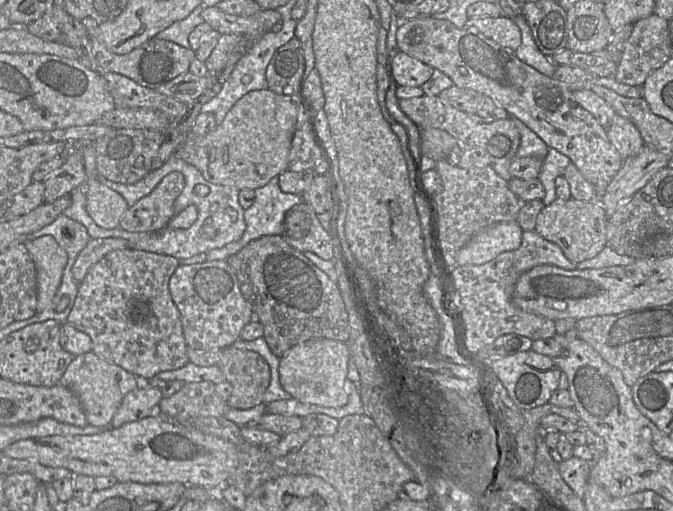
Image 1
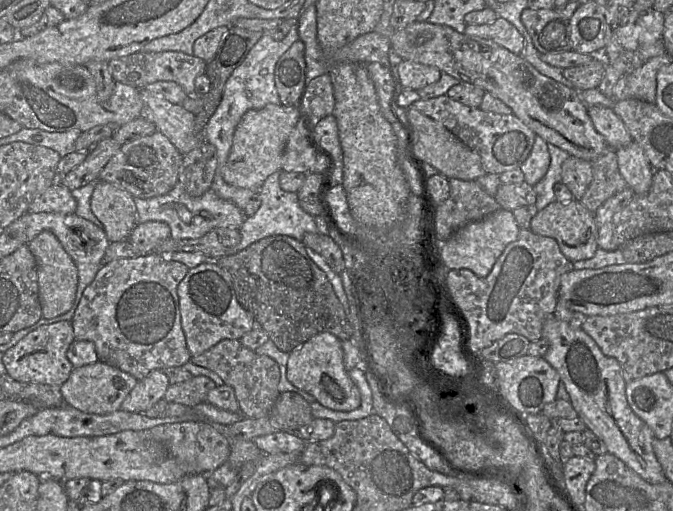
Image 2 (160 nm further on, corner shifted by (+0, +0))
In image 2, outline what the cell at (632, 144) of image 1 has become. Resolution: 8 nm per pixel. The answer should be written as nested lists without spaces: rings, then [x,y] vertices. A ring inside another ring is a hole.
[[[632,141],[626,146],[614,149],[617,154],[619,171],[628,187],[638,194],[646,194],[652,184],[654,169],[643,149]]]

